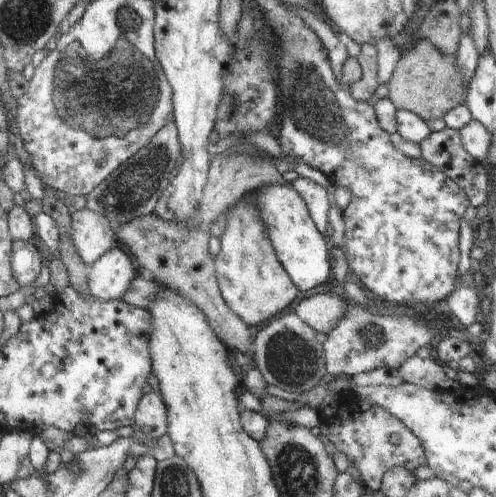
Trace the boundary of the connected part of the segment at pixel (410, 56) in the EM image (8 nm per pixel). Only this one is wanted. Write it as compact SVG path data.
M420 39L416 44L398 59L392 78L387 82L388 98L397 109L412 111L426 122L444 118L447 112L464 105L467 99L467 86L457 56L441 53L428 39Z

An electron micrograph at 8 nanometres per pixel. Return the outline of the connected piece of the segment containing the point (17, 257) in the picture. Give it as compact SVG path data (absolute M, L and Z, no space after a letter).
M14 240L11 247L11 267L16 282L21 287L35 286L35 280L43 267L34 242Z

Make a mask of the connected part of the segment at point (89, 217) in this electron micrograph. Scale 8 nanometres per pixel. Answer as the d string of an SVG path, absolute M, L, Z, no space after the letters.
M88 208L71 214L70 236L79 257L88 266L112 249L117 239L110 223Z

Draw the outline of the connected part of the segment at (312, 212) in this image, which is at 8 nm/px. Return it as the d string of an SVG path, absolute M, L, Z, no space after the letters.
M303 177L292 181L291 187L305 202L310 218L314 221L316 228L325 237L329 222L328 210L331 208L331 195L320 184L317 184L312 179Z

